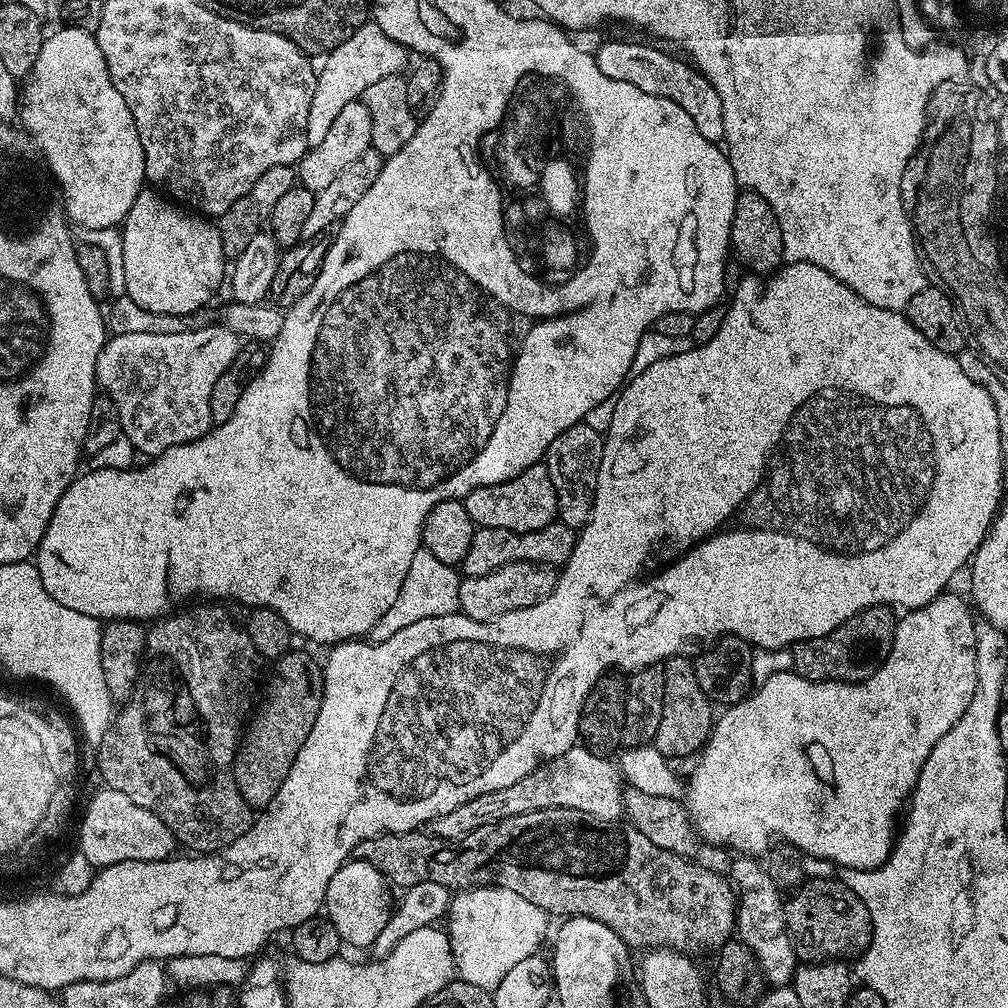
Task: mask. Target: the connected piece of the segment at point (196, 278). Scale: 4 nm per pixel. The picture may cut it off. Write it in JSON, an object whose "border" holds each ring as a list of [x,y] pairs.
{"border":[[[140,191],[138,198],[134,198],[134,206],[130,206],[126,214],[122,231],[122,266],[126,270],[124,291],[144,310],[154,314],[190,315],[201,311],[205,307],[203,304],[219,290],[220,283],[223,280],[225,283],[226,257],[222,250],[219,227],[177,206],[159,191]]]}

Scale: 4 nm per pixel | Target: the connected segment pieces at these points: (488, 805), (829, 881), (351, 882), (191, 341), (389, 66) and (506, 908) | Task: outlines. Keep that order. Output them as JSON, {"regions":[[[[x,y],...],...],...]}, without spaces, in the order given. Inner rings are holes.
{"regions":[[[[573,746],[566,750],[566,754],[540,765],[526,774],[526,778],[514,782],[514,786],[470,798],[470,802],[462,802],[462,806],[450,810],[450,814],[431,820],[426,828],[431,835],[443,840],[461,840],[466,834],[478,830],[478,826],[498,822],[498,818],[547,808],[582,810],[582,814],[594,814],[594,818],[619,821],[624,816],[624,790],[620,769],[609,757],[594,754],[583,746]]],[[[839,878],[805,879],[785,899],[784,917],[786,930],[796,951],[796,959],[800,962],[810,964],[818,964],[821,960],[848,962],[853,959],[852,952],[848,948],[836,948],[839,944],[856,944],[855,951],[861,953],[872,941],[870,914],[864,909],[863,904],[854,902],[852,891]]],[[[349,858],[336,871],[334,878],[330,878],[322,908],[345,945],[353,944],[356,948],[371,949],[375,938],[393,913],[394,898],[392,900],[388,888],[390,889],[389,881],[378,870],[374,870],[368,860]]],[[[212,322],[204,329],[180,334],[112,334],[105,339],[104,345],[96,352],[96,371],[94,375],[99,391],[111,398],[112,405],[116,407],[116,413],[120,419],[120,431],[123,436],[133,444],[137,453],[142,454],[142,452],[145,452],[145,457],[155,458],[161,456],[166,450],[170,450],[170,446],[182,446],[186,442],[194,442],[198,437],[205,436],[207,432],[212,431],[214,425],[210,418],[210,394],[214,391],[214,382],[218,382],[218,378],[222,378],[222,374],[226,374],[226,370],[240,353],[241,347],[241,337],[220,322]]],[[[375,22],[363,24],[358,30],[354,30],[354,34],[350,34],[350,38],[346,38],[346,42],[342,42],[328,53],[326,67],[316,78],[314,98],[310,102],[310,118],[306,118],[309,148],[318,146],[322,138],[326,138],[330,126],[334,126],[334,118],[342,114],[342,106],[363,97],[364,91],[373,82],[387,76],[401,75],[409,67],[408,56],[410,57],[409,49],[394,38],[390,38]]],[[[489,886],[466,888],[451,897],[446,915],[446,931],[456,963],[455,975],[461,980],[494,990],[516,963],[537,955],[548,932],[550,917],[534,902],[526,902],[514,890]]]]}

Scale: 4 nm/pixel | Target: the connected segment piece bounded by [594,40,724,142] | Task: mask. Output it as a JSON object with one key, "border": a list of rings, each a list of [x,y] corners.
{"border":[[[608,40],[600,49],[595,49],[596,65],[606,78],[614,78],[614,82],[630,82],[630,86],[638,86],[646,94],[654,94],[658,98],[666,98],[677,106],[682,106],[702,138],[713,142],[723,141],[722,98],[718,98],[718,90],[710,86],[701,72],[686,63],[683,59],[675,60],[658,48],[648,44],[631,44],[628,40]]]}

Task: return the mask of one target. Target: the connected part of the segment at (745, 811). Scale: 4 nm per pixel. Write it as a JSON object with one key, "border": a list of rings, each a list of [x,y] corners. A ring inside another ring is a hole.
{"border":[[[941,594],[921,608],[905,611],[899,617],[894,642],[890,646],[890,654],[880,668],[861,684],[839,684],[833,680],[807,680],[794,671],[778,672],[758,684],[755,690],[749,691],[743,700],[725,707],[713,723],[712,733],[695,761],[692,775],[686,780],[686,809],[696,835],[708,844],[721,844],[724,848],[733,848],[733,853],[747,854],[753,858],[768,852],[774,842],[792,844],[805,857],[828,860],[840,868],[857,868],[866,870],[876,868],[892,852],[893,843],[898,835],[898,817],[905,807],[906,801],[916,789],[918,774],[930,754],[930,750],[966,714],[966,706],[970,706],[970,698],[974,698],[976,689],[976,626],[972,620],[973,609],[969,601],[960,596]]]}

